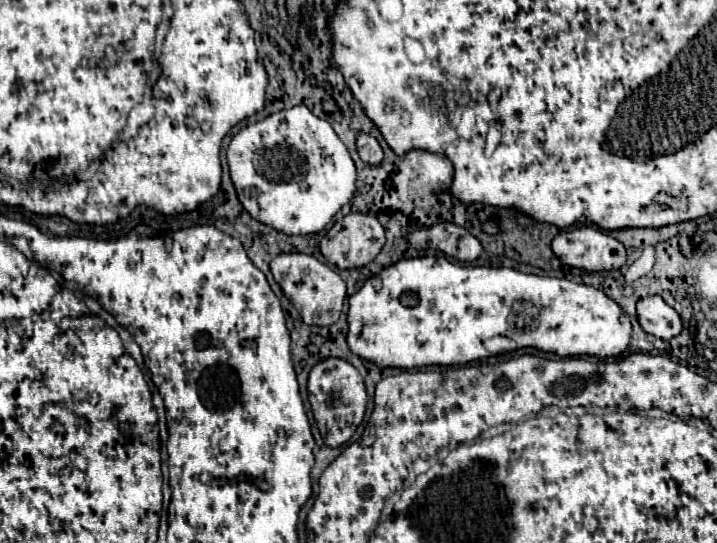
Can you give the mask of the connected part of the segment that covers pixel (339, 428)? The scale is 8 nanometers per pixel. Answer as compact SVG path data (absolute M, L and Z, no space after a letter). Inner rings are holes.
M323 359L311 369L307 391L309 391L311 411L325 445L327 447L345 445L355 433L355 429L361 425L367 407L367 391L359 371L345 359Z

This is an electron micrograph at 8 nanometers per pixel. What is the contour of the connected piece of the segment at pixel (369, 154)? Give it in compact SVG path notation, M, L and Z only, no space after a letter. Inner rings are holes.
M359 133L357 135L357 153L363 161L371 163L371 165L377 165L383 161L383 151L381 151L381 145L377 143L375 137L367 135L367 133Z

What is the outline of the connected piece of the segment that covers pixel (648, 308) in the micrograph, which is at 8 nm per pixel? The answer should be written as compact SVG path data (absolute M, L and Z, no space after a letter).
M659 295L643 297L637 301L637 317L649 335L655 335L659 339L671 339L677 337L683 329L679 313L669 307Z

